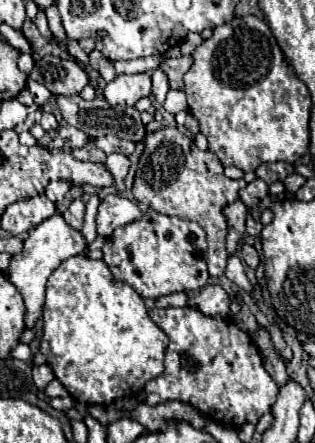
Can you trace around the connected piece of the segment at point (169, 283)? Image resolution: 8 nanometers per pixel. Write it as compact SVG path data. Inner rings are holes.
M148 209L138 221L132 221L124 227L116 227L110 237L106 237L102 247L102 259L112 271L116 281L128 283L140 297L144 299L158 299L162 295L178 293L178 291L196 291L208 283L208 269L206 269L206 233L198 223L184 221L178 217L168 217Z

